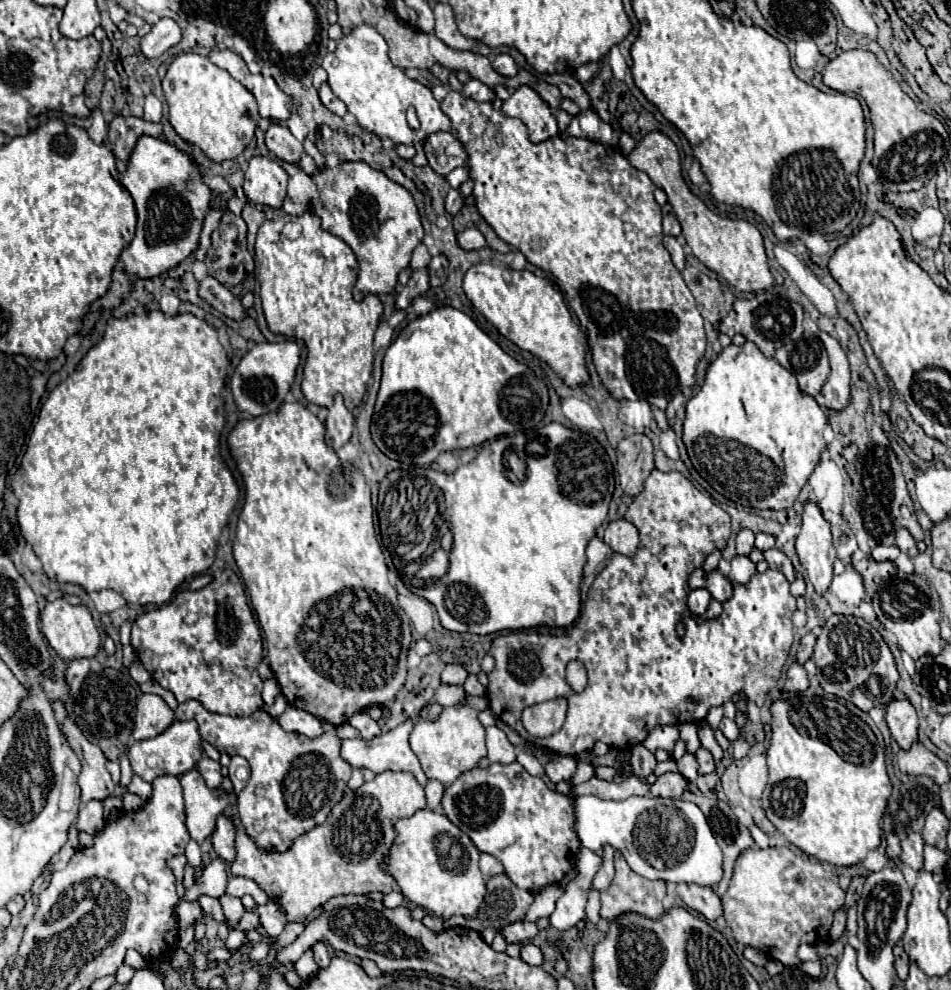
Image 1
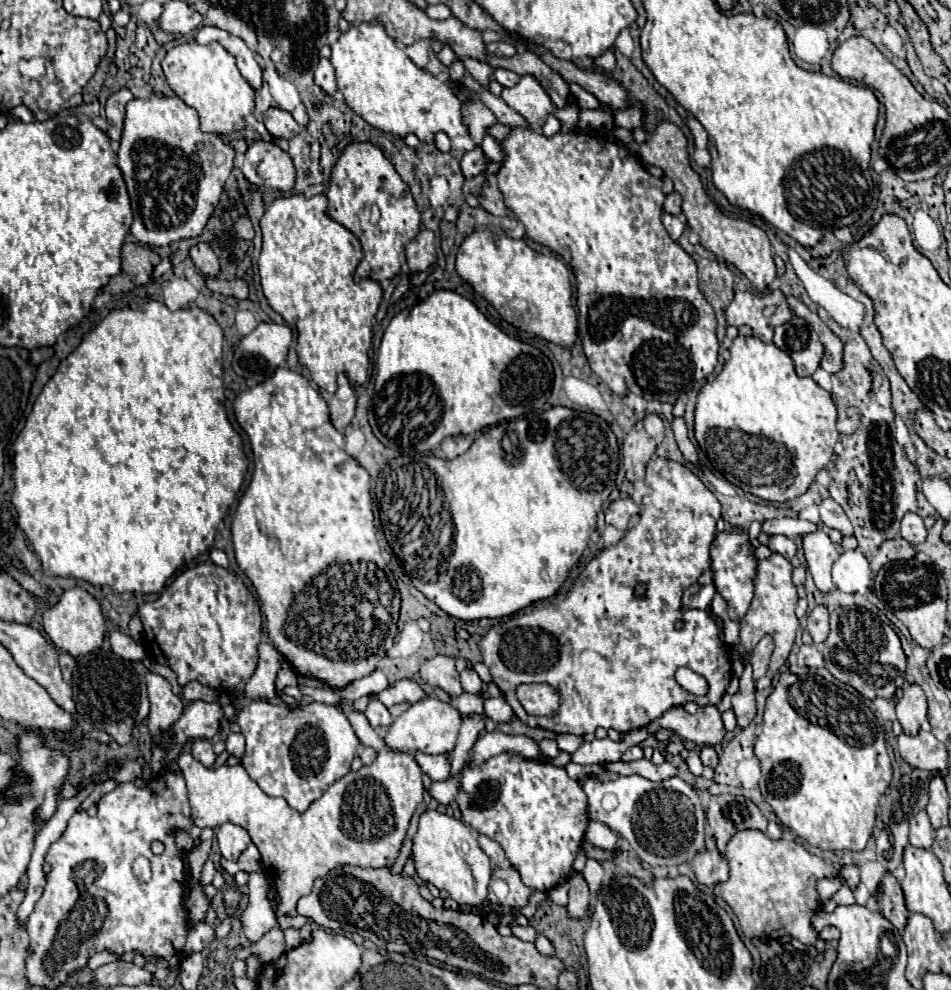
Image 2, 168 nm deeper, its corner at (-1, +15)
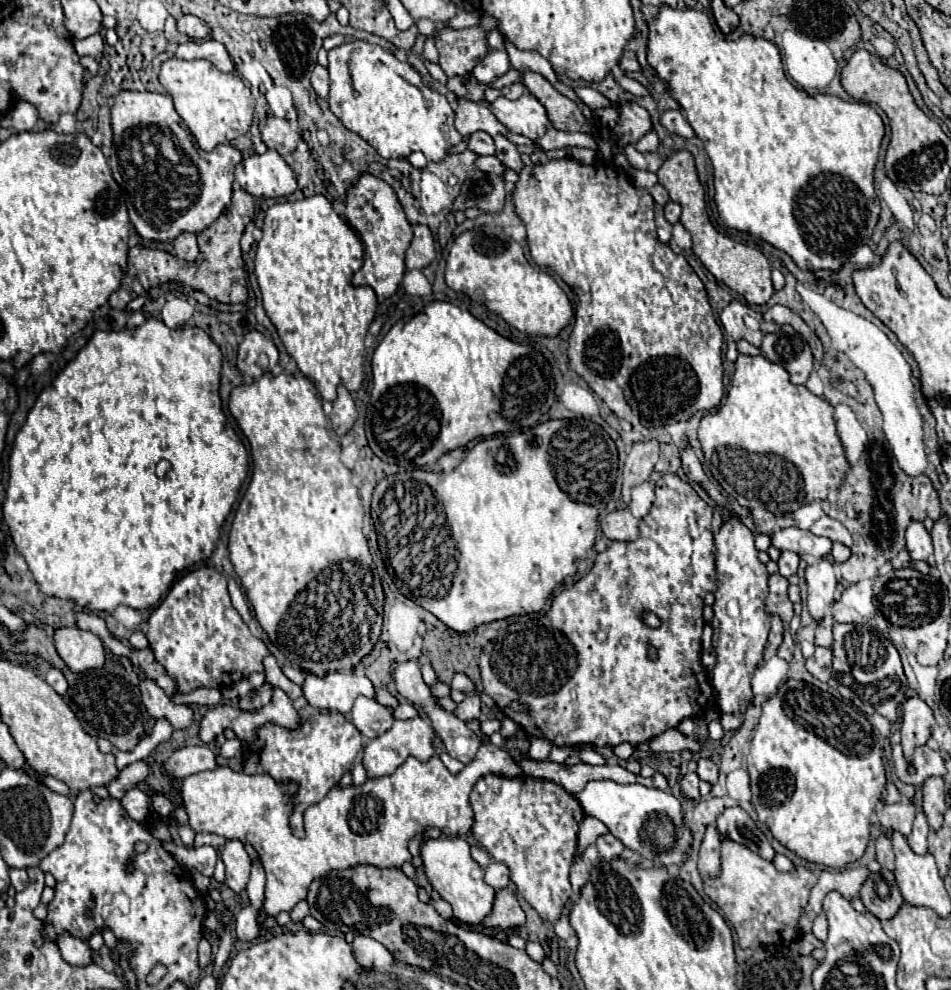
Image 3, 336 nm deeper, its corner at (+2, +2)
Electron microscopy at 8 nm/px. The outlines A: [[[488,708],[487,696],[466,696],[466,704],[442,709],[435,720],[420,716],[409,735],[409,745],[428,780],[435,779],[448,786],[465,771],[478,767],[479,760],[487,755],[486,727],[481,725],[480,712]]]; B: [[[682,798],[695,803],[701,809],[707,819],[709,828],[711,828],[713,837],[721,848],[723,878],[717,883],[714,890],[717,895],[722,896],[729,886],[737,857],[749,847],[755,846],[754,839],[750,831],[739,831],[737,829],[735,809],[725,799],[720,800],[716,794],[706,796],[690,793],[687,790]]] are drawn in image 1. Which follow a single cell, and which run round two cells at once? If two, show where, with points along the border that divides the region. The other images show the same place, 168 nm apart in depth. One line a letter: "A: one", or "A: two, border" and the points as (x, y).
A: one
B: one

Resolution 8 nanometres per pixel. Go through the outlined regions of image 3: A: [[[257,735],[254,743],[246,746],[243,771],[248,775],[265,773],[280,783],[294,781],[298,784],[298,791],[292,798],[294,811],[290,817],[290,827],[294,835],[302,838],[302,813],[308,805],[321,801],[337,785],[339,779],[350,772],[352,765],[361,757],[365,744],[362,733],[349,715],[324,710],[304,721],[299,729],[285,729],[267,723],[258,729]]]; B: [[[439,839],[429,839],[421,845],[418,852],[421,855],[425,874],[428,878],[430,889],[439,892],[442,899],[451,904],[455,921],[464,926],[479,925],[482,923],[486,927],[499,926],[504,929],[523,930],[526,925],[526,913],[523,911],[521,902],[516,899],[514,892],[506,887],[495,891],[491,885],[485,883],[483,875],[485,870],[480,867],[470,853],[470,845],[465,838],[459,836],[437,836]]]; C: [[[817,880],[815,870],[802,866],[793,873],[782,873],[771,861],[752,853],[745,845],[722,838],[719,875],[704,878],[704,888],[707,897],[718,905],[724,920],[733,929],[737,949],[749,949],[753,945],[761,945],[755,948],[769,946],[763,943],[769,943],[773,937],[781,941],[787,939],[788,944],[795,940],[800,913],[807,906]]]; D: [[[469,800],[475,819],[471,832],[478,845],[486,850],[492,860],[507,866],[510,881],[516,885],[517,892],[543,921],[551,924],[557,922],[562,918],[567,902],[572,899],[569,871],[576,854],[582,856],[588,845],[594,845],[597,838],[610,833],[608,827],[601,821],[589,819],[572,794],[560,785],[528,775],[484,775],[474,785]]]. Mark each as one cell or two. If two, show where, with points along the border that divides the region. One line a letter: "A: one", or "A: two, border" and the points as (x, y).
A: one
B: two, border (496, 891), (492, 909), (482, 922)
C: one
D: two, border (588, 818), (579, 825), (576, 834), (576, 853)

